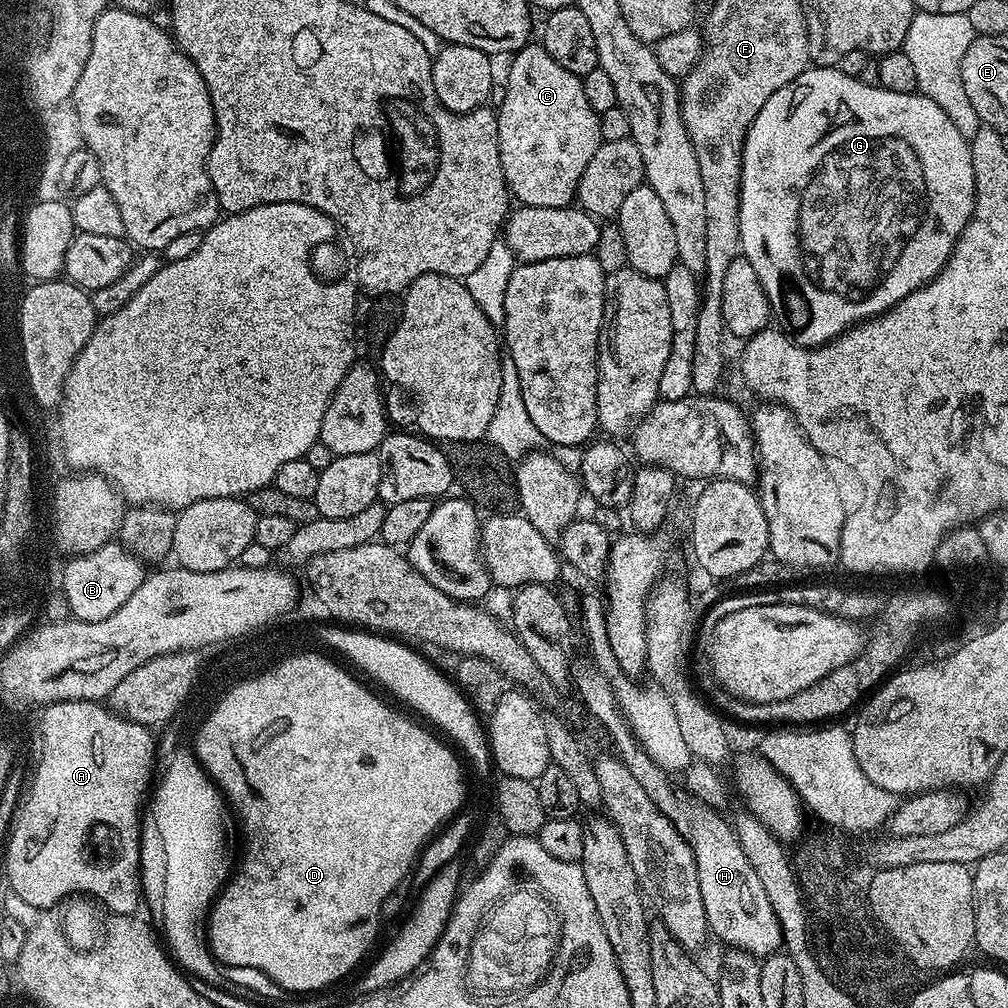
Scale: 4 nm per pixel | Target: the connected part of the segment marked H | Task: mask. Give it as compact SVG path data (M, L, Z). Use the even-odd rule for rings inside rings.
M577 659L572 669L572 683L575 695L580 695L584 708L608 731L612 739L611 751L634 774L636 781L646 790L650 802L672 820L672 825L682 834L682 838L692 848L698 870L698 890L702 890L702 906L706 906L708 931L728 948L749 952L763 958L774 956L781 951L783 940L782 926L775 916L775 910L767 898L762 881L755 874L743 847L739 844L733 825L719 816L711 804L703 804L698 797L678 786L671 780L669 769L658 766L650 754L646 754L636 741L636 736L627 718L616 701L612 682L604 669L591 659Z

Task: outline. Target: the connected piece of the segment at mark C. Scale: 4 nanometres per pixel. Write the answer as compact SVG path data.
M529 42L511 57L504 101L496 112L498 150L508 191L525 208L567 208L576 199L582 170L600 145L600 117L586 102L582 79L558 66L543 43Z

